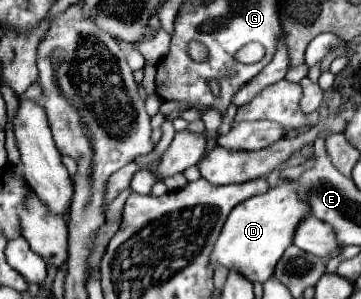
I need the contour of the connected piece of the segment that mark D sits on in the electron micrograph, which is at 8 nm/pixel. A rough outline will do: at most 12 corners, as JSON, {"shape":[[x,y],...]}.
{"shape":[[293,183],[239,203],[211,267],[265,283],[309,215]]}

